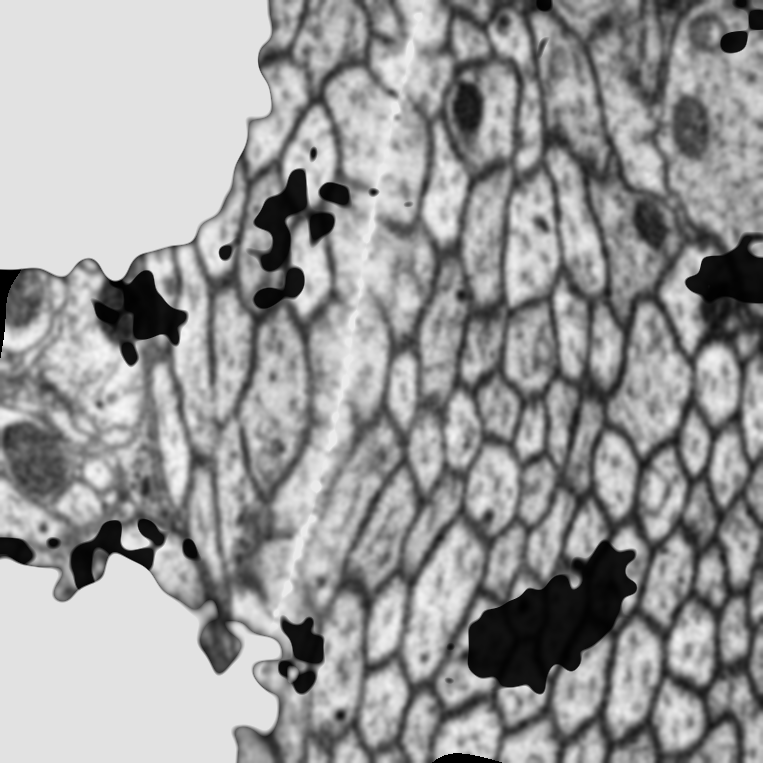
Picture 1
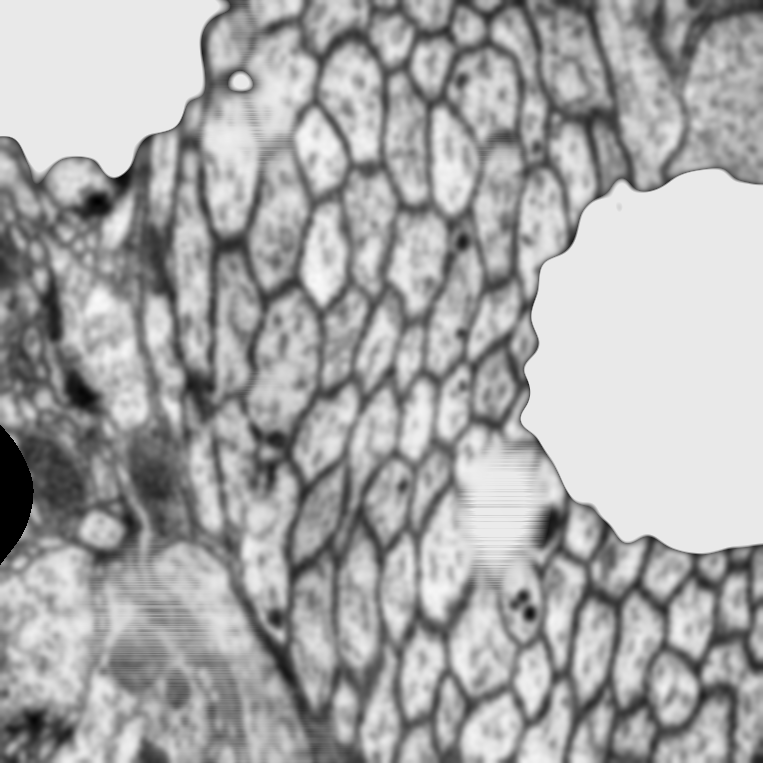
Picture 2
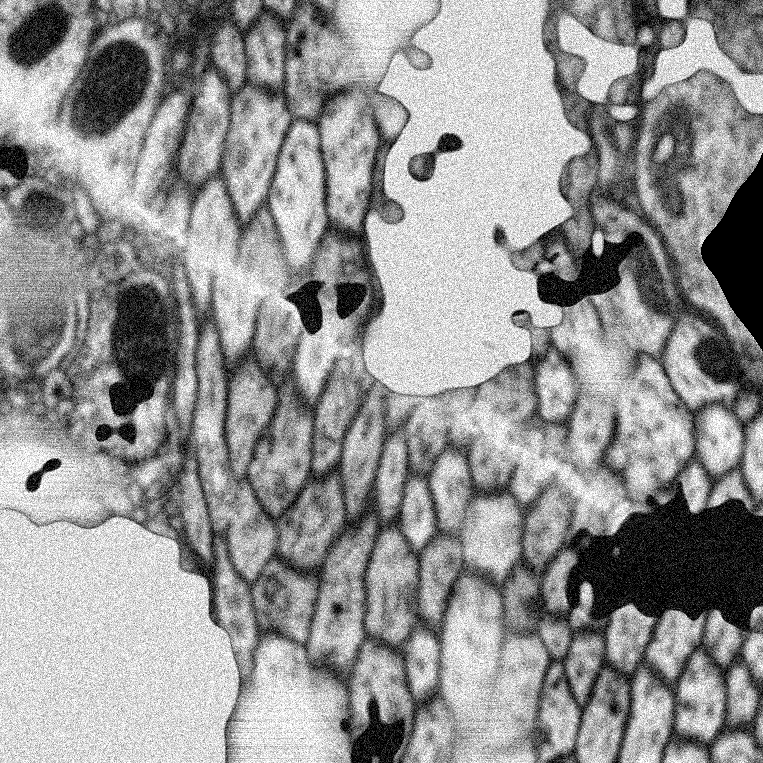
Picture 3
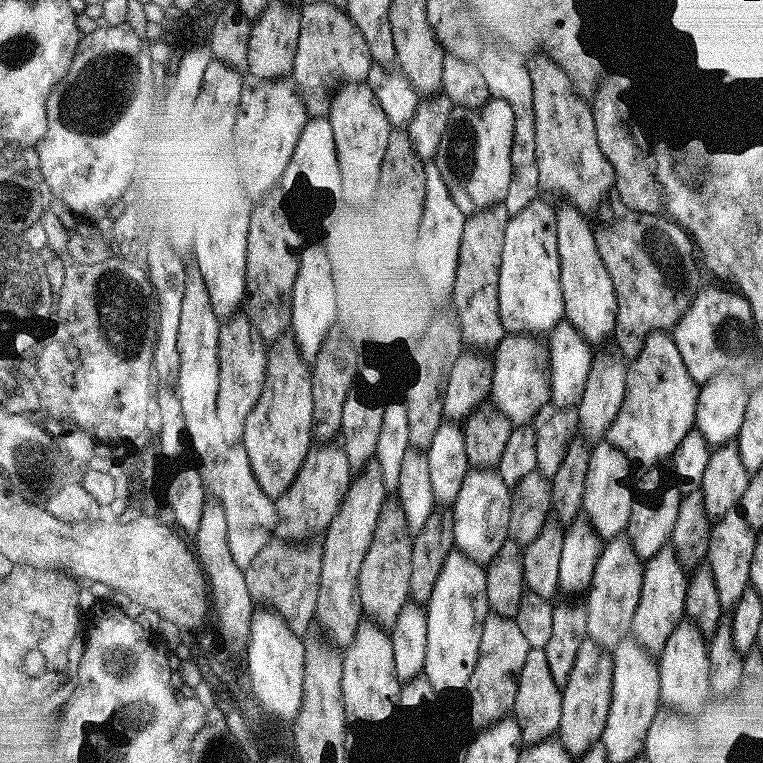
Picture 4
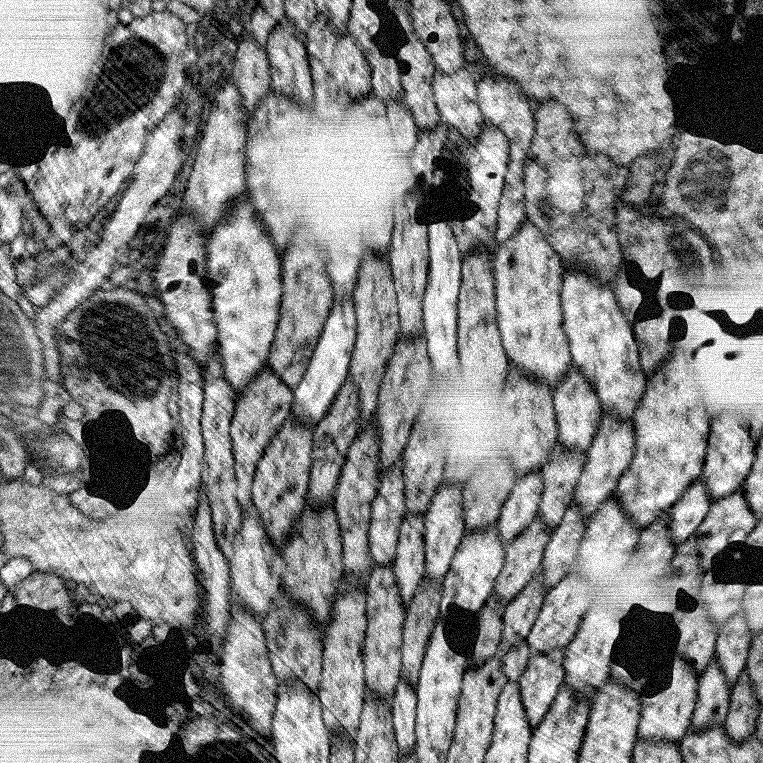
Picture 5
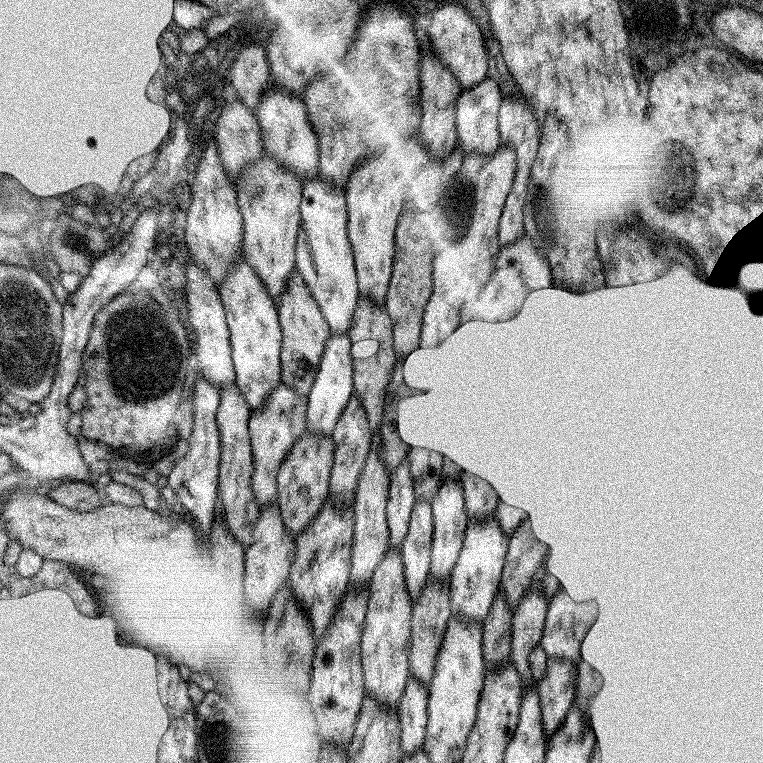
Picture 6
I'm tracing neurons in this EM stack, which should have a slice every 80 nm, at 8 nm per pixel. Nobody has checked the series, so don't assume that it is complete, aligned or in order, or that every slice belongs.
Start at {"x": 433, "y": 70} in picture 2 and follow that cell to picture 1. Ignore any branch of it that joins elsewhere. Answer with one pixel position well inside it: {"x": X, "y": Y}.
{"x": 434, "y": 73}

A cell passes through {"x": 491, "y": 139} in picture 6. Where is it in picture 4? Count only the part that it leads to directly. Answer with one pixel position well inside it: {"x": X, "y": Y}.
{"x": 464, "y": 83}

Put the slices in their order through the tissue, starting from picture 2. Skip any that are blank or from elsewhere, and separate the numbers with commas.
2, 1, 4, 3, 5, 6

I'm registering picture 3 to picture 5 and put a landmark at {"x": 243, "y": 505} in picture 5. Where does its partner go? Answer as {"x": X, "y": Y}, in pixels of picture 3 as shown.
{"x": 239, "y": 505}

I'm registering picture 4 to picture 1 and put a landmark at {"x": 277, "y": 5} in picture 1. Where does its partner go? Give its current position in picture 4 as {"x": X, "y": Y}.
{"x": 281, "y": 5}

